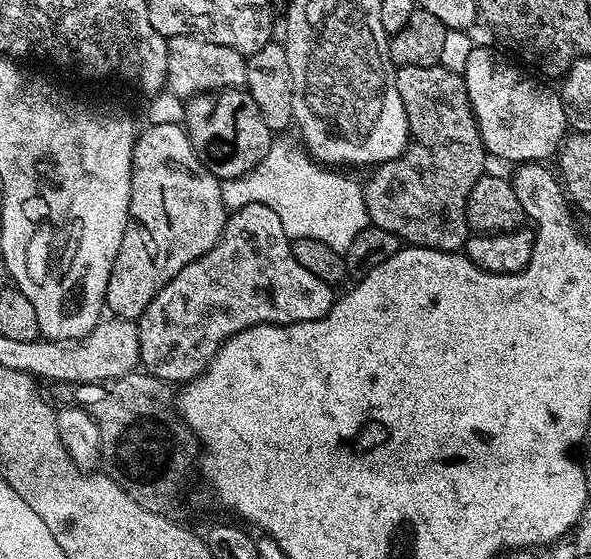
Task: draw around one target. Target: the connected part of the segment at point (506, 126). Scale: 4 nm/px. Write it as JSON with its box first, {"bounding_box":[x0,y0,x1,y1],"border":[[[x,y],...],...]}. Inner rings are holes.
{"bounding_box":[462,44,569,164],"border":[[[475,44],[462,75],[469,92],[471,111],[488,155],[514,164],[543,164],[548,161],[546,158],[554,159],[558,155],[559,147],[569,133],[567,113],[564,101],[556,91],[554,94],[549,87],[530,78],[526,69],[523,70],[494,54],[489,47]]]}

